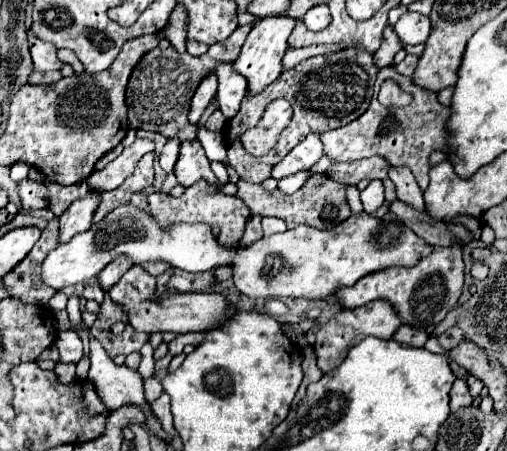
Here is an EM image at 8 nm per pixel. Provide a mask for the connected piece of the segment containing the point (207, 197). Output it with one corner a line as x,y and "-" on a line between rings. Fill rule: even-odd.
200,180
200,182
192,184
190,188
186,188
186,192
180,198
172,198
168,194
154,192
154,194
148,196
148,206
150,206
150,214
162,226
176,224
176,222
190,222
190,224
194,224
194,222
208,222
210,226
218,226
220,228
218,242
222,246
228,246
228,248
236,248
238,246
238,240
242,238
246,220
250,216
248,206
240,198
226,196
220,188
216,188
216,186
212,186
212,184
204,182
204,180

